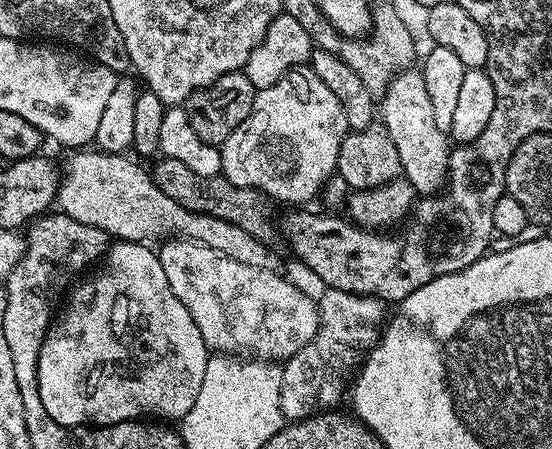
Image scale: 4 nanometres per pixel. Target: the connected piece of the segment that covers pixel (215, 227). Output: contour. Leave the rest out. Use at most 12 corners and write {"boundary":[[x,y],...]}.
{"boundary":[[75,150],[58,211],[108,238],[179,237],[268,267],[241,226],[185,210],[130,155]]}

